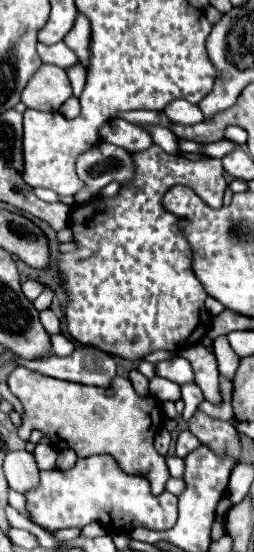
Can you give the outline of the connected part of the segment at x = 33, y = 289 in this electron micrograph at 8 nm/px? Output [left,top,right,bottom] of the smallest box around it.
[23,280,47,300]

